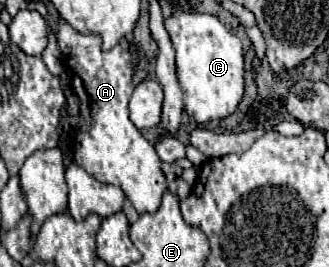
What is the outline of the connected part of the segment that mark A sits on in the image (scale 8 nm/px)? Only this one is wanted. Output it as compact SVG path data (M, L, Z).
M59 20L57 42L67 66L73 70L73 90L81 100L81 126L75 132L75 164L99 182L119 186L139 214L155 212L163 194L169 192L171 186L181 186L179 200L187 198L191 186L181 178L167 180L155 146L141 136L129 118L127 104L133 94L131 76L141 60L137 52L129 52L129 40L125 38L105 52L101 50L101 38L97 34L79 34L67 22Z

